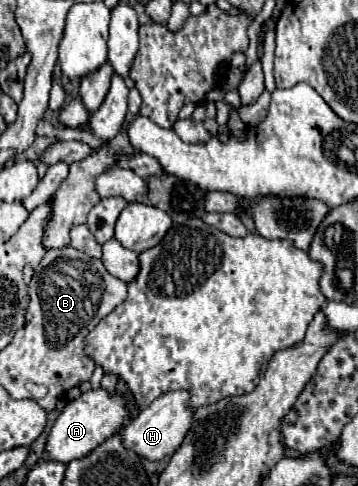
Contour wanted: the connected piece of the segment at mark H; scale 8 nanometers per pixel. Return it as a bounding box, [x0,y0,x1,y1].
[120,391,192,461]

